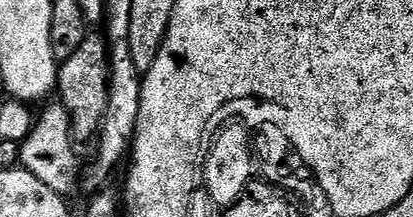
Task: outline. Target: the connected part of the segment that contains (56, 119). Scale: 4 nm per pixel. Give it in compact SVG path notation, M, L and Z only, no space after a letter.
M53 100L45 105L40 107L41 114L39 110L34 117L31 132L27 132L27 136L20 143L19 166L20 169L31 172L35 180L47 184L51 192L55 192L60 198L68 199L69 194L76 192L77 186L79 190L79 183L83 178L83 166L77 163L78 147L73 140L73 118L60 100Z

